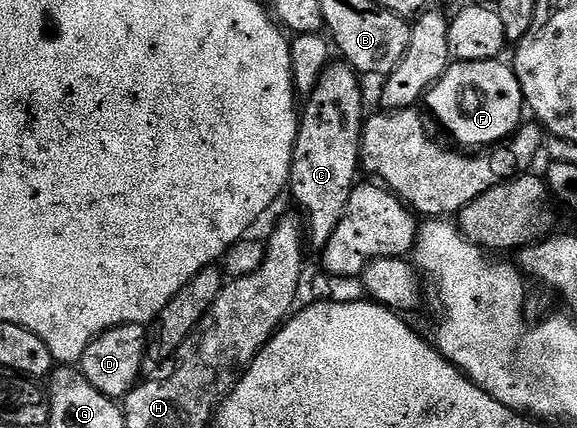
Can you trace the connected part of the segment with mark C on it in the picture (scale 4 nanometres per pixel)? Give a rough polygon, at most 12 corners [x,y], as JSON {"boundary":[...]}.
{"boundary":[[328,64],[300,114],[289,193],[322,251],[361,173],[360,76]]}

